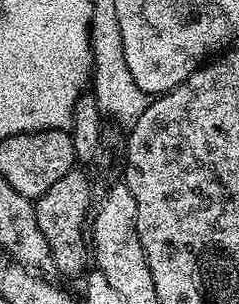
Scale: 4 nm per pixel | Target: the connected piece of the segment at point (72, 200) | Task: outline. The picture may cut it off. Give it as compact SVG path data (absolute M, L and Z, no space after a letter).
M75 167L68 171L57 183L52 183L42 197L34 201L36 219L40 223L40 231L44 231L44 239L48 239L48 251L52 255L52 263L57 272L66 277L81 278L88 269L88 222L86 213L92 209L91 178Z

